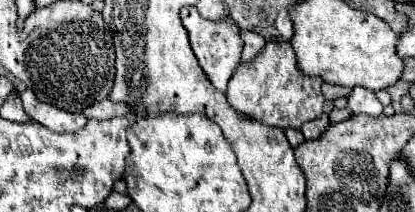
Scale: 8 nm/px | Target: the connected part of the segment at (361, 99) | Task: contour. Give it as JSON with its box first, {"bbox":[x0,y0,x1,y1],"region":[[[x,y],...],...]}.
{"bbox":[348,87,382,117],"region":[[[354,87],[348,97],[348,111],[354,115],[376,117],[382,113],[382,103],[376,99],[374,91],[368,91],[366,87]]]}

